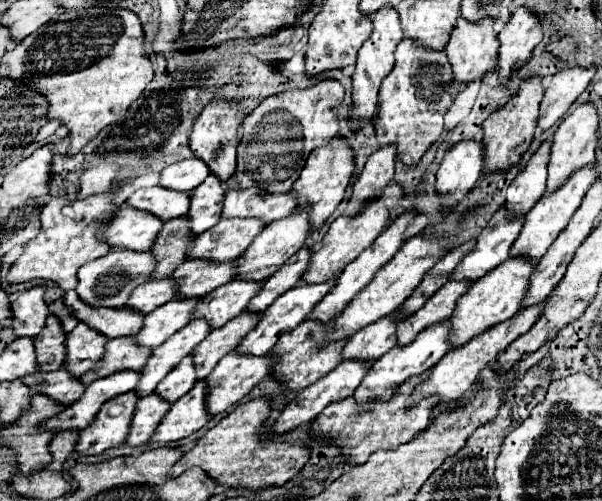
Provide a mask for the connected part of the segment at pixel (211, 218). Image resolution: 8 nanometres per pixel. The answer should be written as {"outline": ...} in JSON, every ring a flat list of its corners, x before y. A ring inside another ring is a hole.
{"outline":[[210,174,196,190,192,190,190,208,188,208,188,218,190,218,188,226,192,236,202,234,220,220,224,192,226,186,214,174]]}

